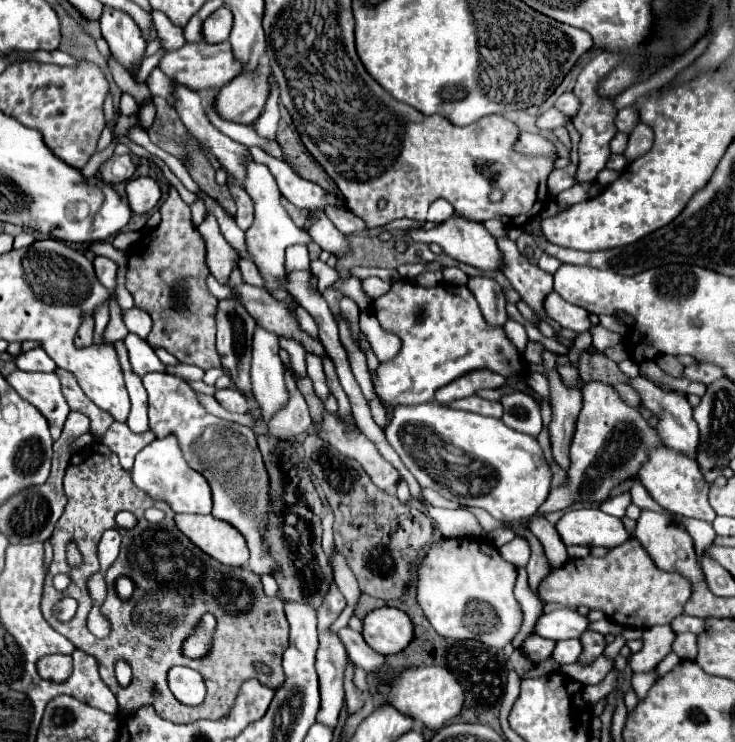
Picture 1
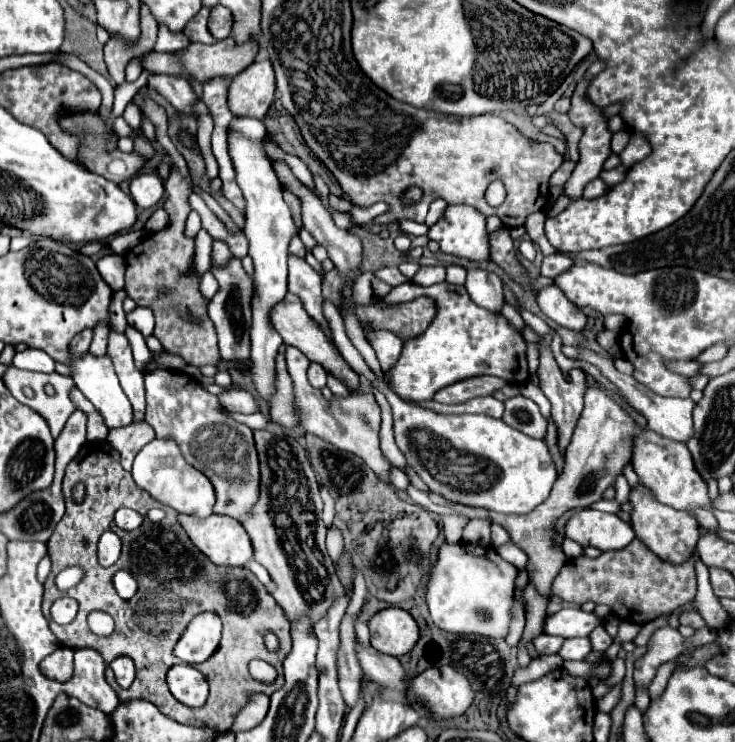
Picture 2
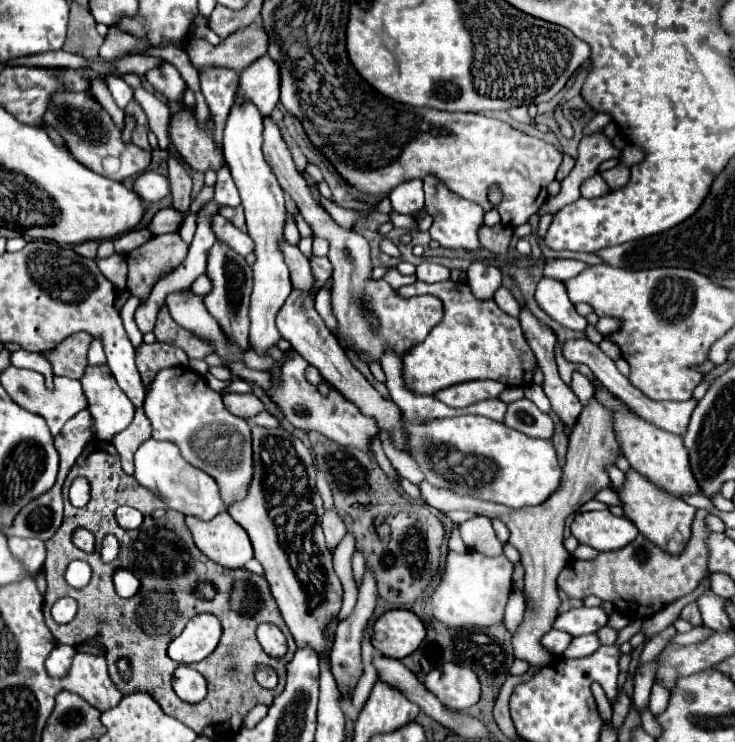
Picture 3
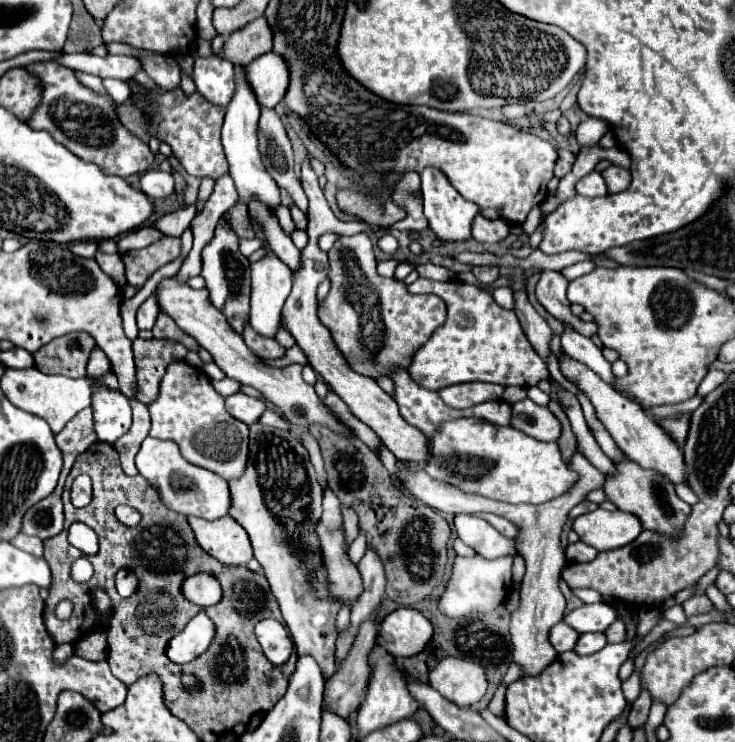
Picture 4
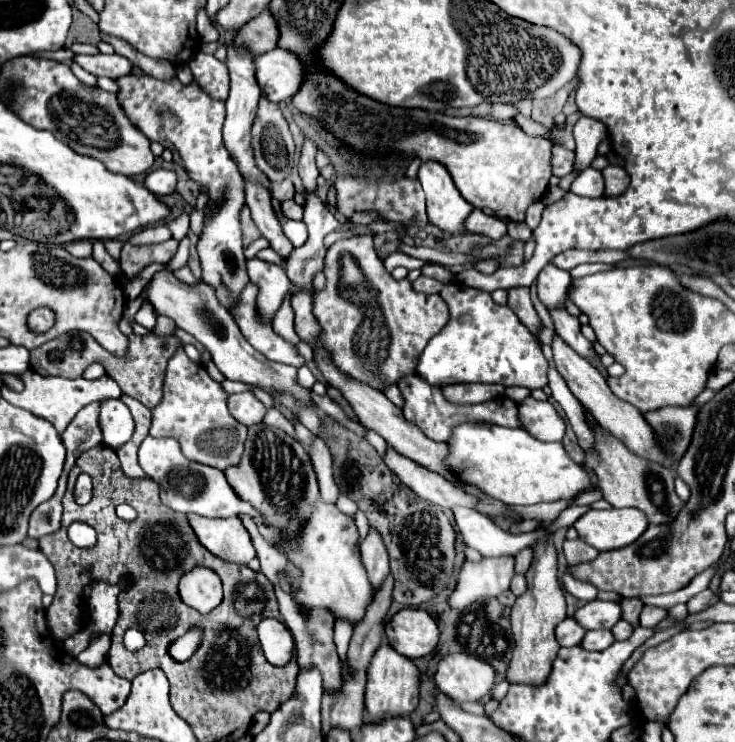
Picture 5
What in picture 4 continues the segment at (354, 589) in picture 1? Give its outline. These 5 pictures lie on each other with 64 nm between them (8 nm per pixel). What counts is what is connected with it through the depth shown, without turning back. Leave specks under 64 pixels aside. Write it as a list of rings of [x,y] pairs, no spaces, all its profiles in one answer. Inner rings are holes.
[[[326,486],[324,490],[324,514],[322,514],[324,524],[330,524],[338,528],[338,524],[342,524],[342,516],[340,516],[340,500],[336,498],[336,494],[330,490],[330,486]]]

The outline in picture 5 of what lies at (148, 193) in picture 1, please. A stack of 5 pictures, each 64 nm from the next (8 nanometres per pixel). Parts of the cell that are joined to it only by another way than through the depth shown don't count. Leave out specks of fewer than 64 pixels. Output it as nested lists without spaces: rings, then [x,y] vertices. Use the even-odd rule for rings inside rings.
[[[158,168],[154,172],[150,172],[144,180],[148,190],[154,190],[154,194],[158,196],[166,196],[172,194],[176,190],[176,172],[174,170],[166,170],[166,168]]]

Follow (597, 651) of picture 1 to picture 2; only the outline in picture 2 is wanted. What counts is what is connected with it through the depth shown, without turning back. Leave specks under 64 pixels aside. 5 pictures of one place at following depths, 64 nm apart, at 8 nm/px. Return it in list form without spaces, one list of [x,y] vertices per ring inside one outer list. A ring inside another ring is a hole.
[[[598,626],[598,630],[594,630],[592,634],[590,634],[590,640],[594,642],[594,650],[608,650],[610,648],[610,644],[614,642],[614,638],[606,632],[606,628],[602,628],[602,626]]]

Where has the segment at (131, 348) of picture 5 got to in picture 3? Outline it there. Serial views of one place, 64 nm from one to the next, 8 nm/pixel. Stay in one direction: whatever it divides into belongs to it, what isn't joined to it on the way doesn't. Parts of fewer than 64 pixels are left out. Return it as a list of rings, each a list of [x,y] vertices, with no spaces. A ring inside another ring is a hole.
[[[154,342],[154,344],[140,344],[136,352],[136,366],[142,376],[144,388],[150,386],[154,376],[162,368],[170,366],[188,366],[188,356],[182,354],[178,346],[170,346],[164,342]]]

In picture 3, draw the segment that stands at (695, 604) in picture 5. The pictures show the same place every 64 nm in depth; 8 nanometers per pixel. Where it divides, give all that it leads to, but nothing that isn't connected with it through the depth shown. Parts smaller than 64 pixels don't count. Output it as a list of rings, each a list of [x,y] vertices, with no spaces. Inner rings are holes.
[[[696,602],[686,604],[680,616],[682,616],[684,620],[688,620],[692,626],[702,626],[702,616],[700,616],[700,610],[698,610],[698,604],[696,604]]]

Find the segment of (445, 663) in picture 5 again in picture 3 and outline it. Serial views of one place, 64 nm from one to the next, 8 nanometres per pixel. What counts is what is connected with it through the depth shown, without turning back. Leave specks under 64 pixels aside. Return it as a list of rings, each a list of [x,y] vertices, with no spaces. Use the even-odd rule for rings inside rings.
[[[446,662],[442,668],[434,668],[426,680],[426,688],[434,692],[442,704],[462,712],[480,700],[480,680],[472,668]]]

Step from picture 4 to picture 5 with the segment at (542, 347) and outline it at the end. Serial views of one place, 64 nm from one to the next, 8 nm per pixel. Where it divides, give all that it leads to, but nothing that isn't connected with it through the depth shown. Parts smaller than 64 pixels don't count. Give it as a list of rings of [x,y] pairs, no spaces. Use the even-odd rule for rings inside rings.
[[[516,286],[508,290],[508,308],[512,308],[516,312],[516,316],[522,320],[522,324],[526,324],[534,334],[540,326],[540,318],[530,302],[530,290],[524,286]]]

